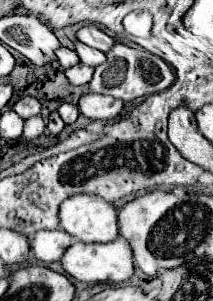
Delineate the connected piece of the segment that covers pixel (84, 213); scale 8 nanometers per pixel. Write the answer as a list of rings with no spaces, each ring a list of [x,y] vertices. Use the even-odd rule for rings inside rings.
[[[75,195],[61,203],[59,225],[81,243],[109,243],[119,237],[115,207],[95,195]]]

